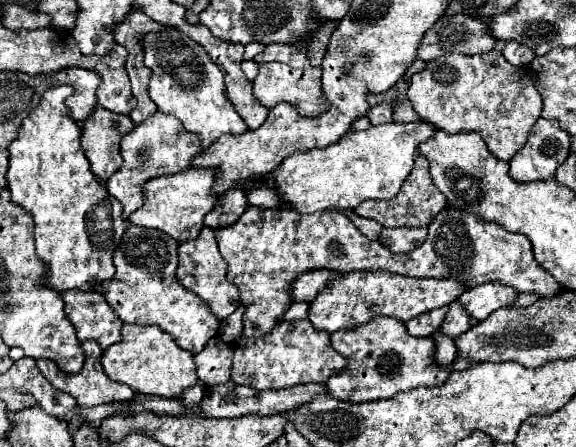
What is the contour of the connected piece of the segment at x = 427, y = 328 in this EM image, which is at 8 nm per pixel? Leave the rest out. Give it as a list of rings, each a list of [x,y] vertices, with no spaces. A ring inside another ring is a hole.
[[[442,306],[442,308],[438,308],[438,310],[426,312],[426,314],[422,314],[422,316],[416,316],[416,318],[412,318],[412,320],[408,320],[408,322],[406,322],[406,328],[408,328],[408,332],[410,332],[412,336],[418,336],[418,338],[432,336],[432,334],[440,328],[440,324],[442,324],[446,312],[448,312],[448,306]]]

